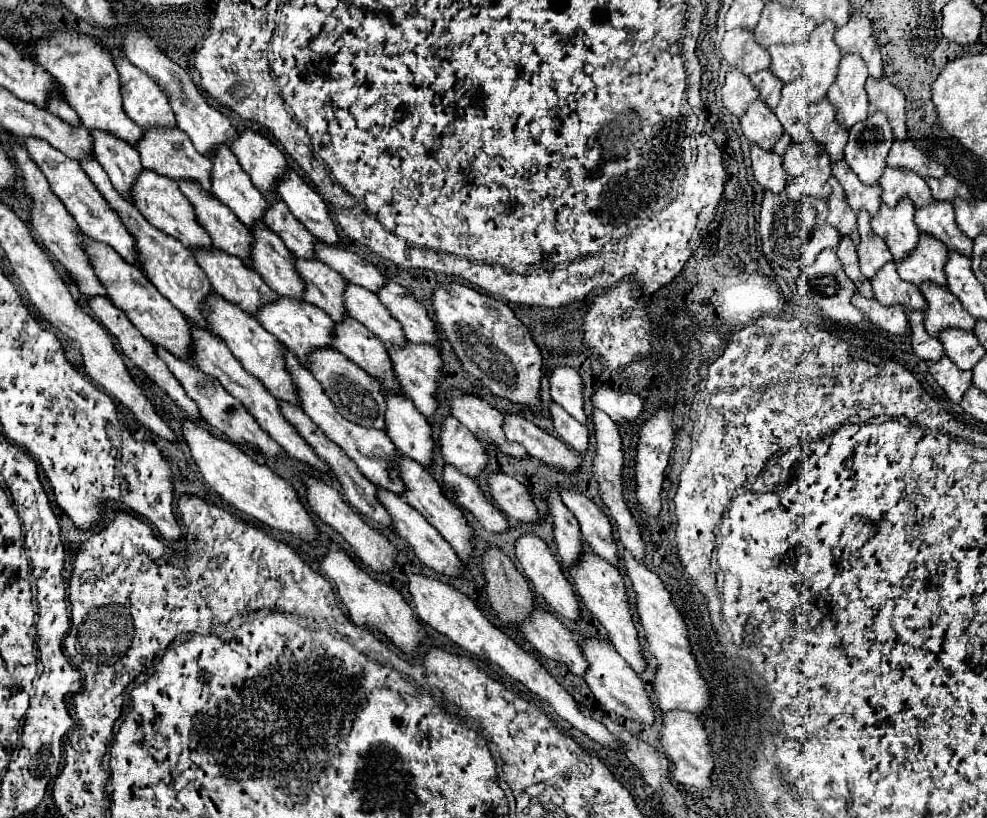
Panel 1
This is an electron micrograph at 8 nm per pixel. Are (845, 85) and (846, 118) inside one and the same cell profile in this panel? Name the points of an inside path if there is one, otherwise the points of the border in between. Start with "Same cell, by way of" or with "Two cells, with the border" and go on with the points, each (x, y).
Same cell, by way of (847, 102)

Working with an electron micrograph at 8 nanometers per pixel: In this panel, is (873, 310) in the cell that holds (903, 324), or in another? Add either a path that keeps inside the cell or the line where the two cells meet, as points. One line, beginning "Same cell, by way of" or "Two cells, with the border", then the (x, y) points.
Same cell, by way of (888, 325)

